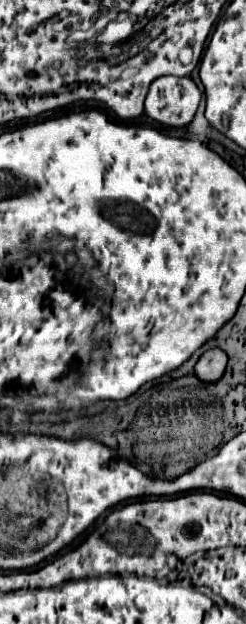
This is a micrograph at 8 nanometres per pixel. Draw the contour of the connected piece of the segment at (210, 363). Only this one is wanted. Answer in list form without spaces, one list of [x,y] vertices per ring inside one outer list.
[[[208,349],[196,363],[196,375],[202,381],[218,381],[226,369],[228,355],[222,349]]]

